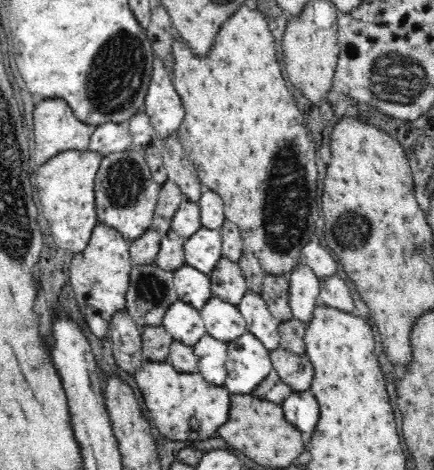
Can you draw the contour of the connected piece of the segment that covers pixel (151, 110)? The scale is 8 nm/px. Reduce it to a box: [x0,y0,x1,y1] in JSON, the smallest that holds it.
[143,57,185,139]

